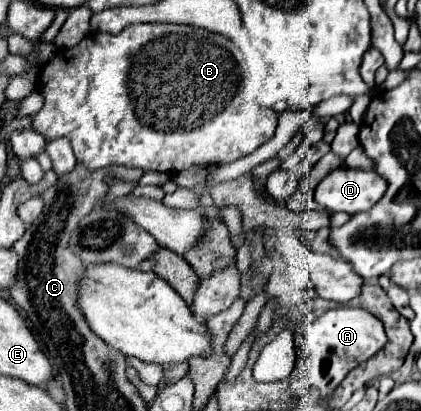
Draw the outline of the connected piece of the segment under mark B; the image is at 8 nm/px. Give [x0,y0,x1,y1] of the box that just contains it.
[34,24,278,172]

